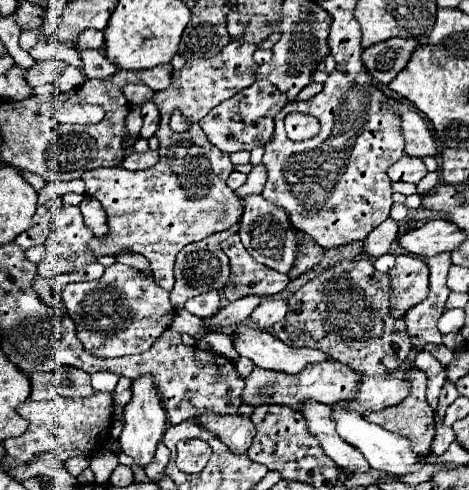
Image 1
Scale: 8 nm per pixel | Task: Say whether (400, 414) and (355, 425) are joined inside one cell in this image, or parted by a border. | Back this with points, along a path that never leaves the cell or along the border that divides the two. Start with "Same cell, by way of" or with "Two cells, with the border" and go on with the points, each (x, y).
Two cells, with the border (363, 416), (366, 421), (381, 425), (384, 429), (409, 439), (412, 451), (418, 457), (424, 459)

